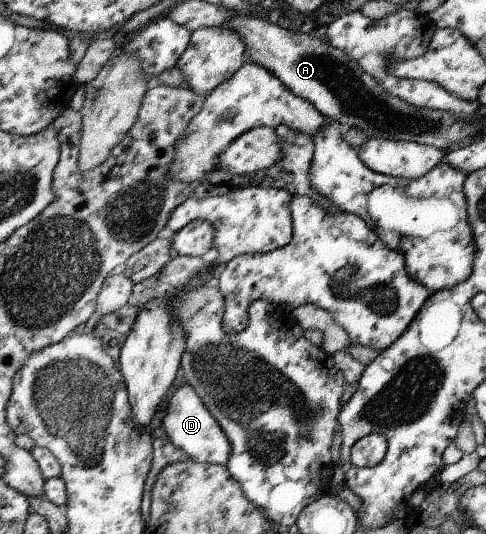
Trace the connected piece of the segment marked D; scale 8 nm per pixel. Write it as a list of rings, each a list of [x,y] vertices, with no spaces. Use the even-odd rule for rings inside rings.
[[[181,382],[174,395],[168,399],[168,409],[161,419],[161,425],[166,435],[170,437],[170,442],[180,451],[184,451],[190,460],[227,466],[233,445],[230,444],[229,437],[225,435],[216,417],[209,412],[197,391],[188,383]]]

